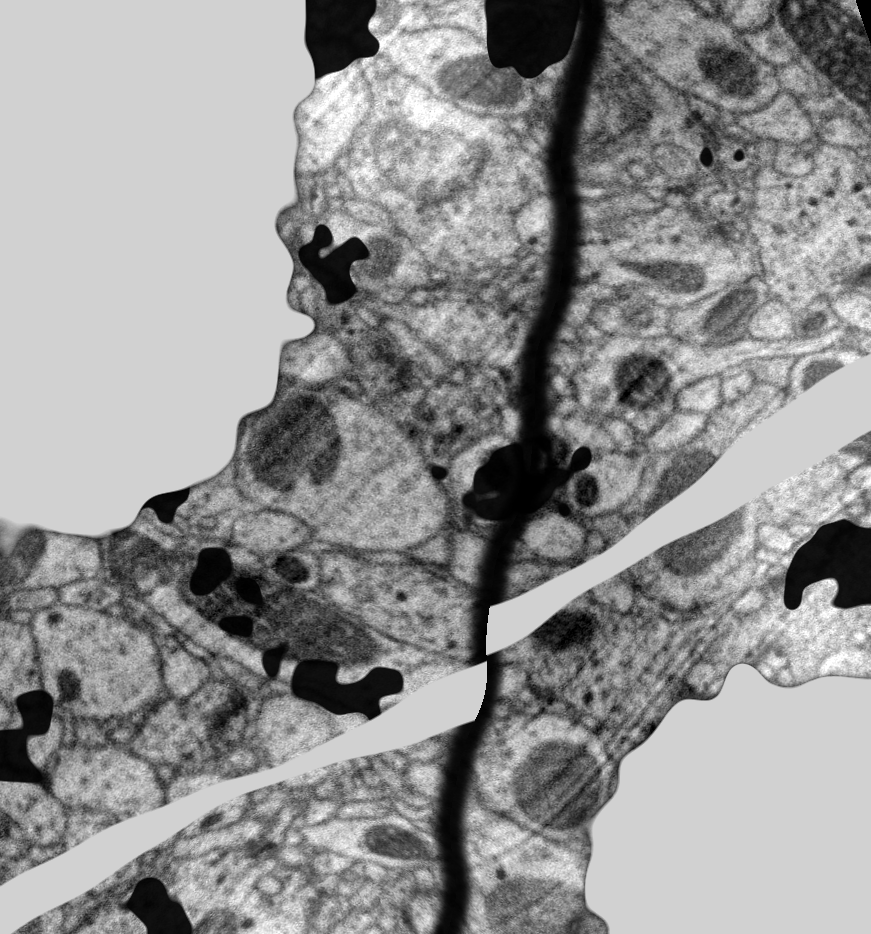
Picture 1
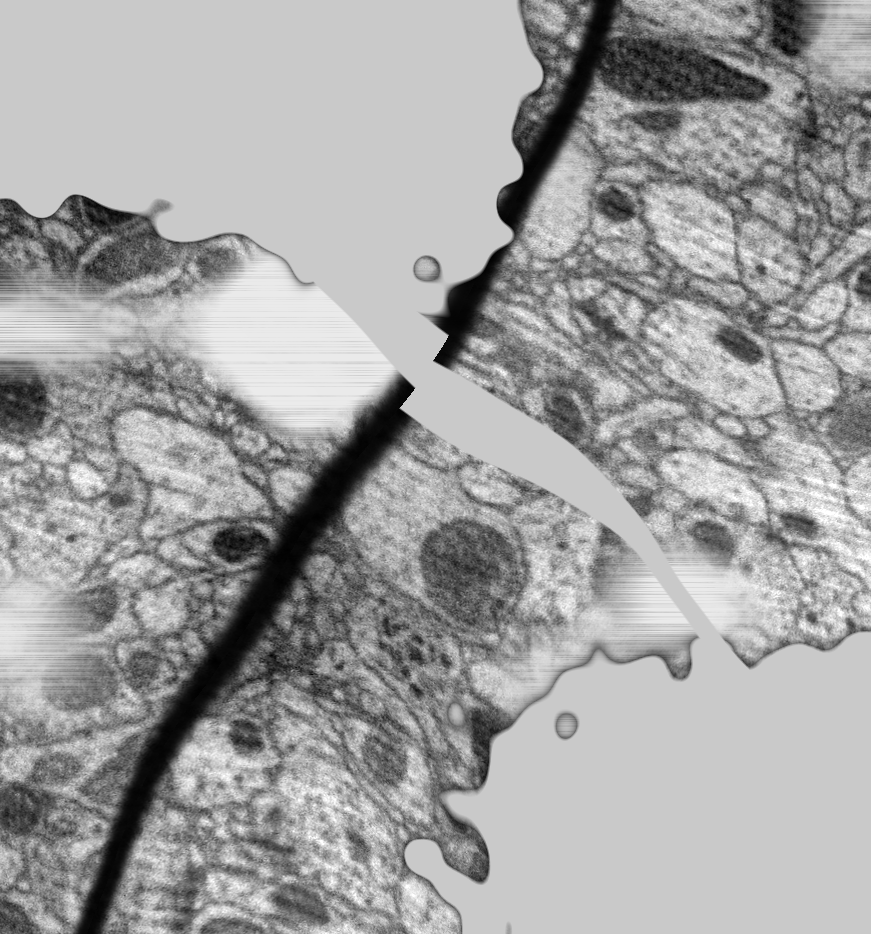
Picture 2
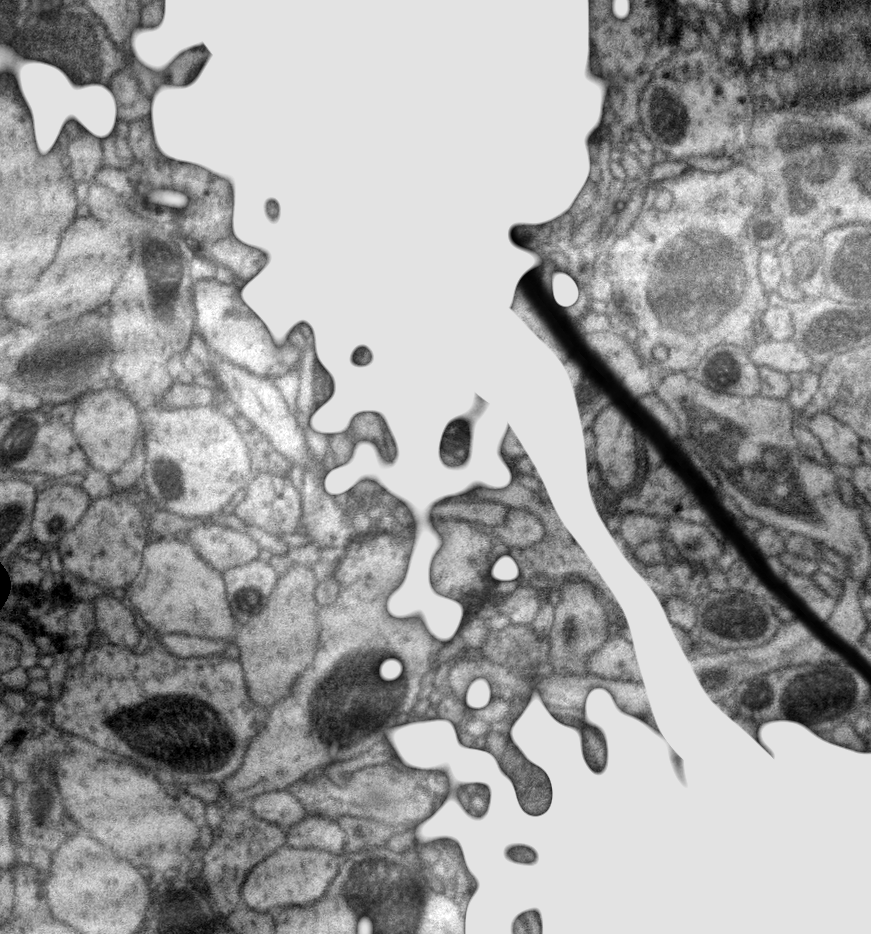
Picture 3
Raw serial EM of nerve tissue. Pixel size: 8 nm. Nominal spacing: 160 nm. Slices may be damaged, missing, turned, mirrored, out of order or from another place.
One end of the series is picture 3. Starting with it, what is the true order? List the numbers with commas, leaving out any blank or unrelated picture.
3, 2, 1

